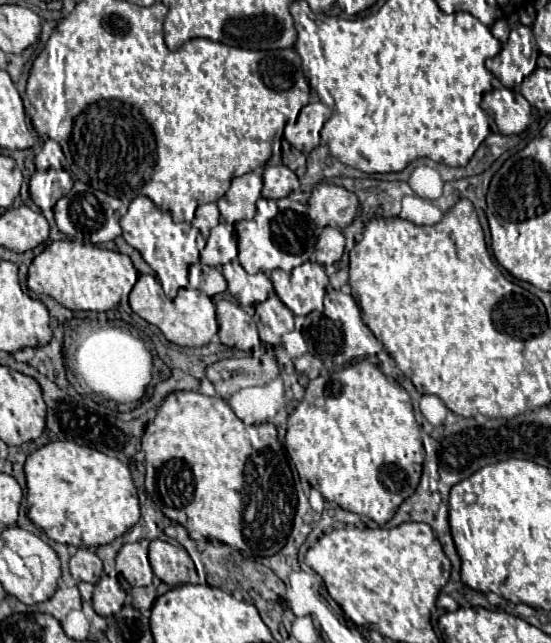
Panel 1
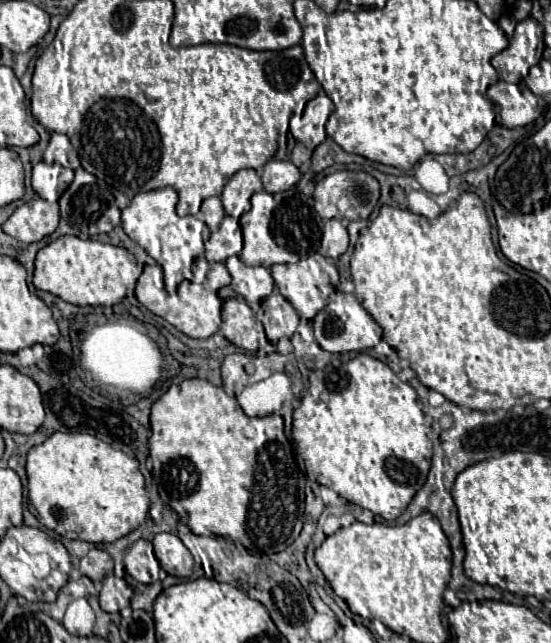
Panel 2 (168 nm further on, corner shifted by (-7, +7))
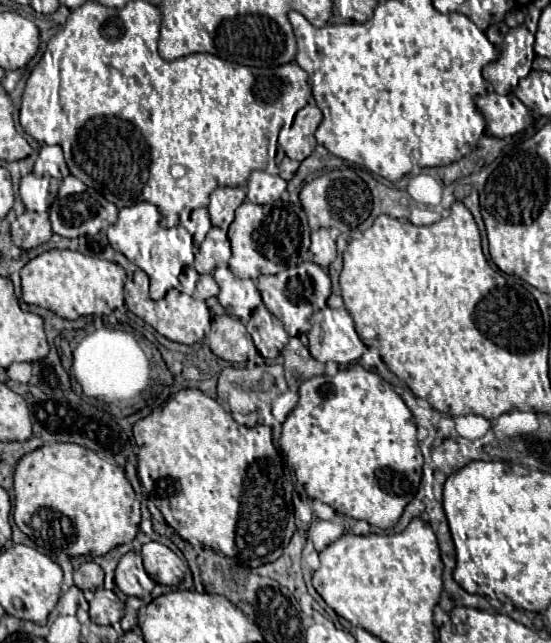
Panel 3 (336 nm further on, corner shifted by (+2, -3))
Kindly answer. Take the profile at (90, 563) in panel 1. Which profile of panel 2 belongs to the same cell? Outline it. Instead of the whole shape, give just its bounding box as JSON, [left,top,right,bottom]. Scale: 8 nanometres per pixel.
[80,546,114,582]

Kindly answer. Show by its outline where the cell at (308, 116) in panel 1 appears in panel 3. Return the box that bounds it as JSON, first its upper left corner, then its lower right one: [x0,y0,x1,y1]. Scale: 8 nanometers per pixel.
[278,104,323,162]

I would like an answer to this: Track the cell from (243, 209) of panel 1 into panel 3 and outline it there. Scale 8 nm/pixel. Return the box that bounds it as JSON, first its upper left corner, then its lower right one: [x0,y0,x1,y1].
[209,186,245,230]

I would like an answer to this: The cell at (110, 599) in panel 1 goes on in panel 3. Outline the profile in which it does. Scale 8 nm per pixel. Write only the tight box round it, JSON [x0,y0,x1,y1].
[89,588,124,625]

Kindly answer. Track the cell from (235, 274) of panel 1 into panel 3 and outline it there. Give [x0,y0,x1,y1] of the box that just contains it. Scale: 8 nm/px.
[213,266,261,324]

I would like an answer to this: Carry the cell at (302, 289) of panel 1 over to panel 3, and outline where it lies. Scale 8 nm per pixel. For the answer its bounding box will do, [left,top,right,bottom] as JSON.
[257,262,332,336]

